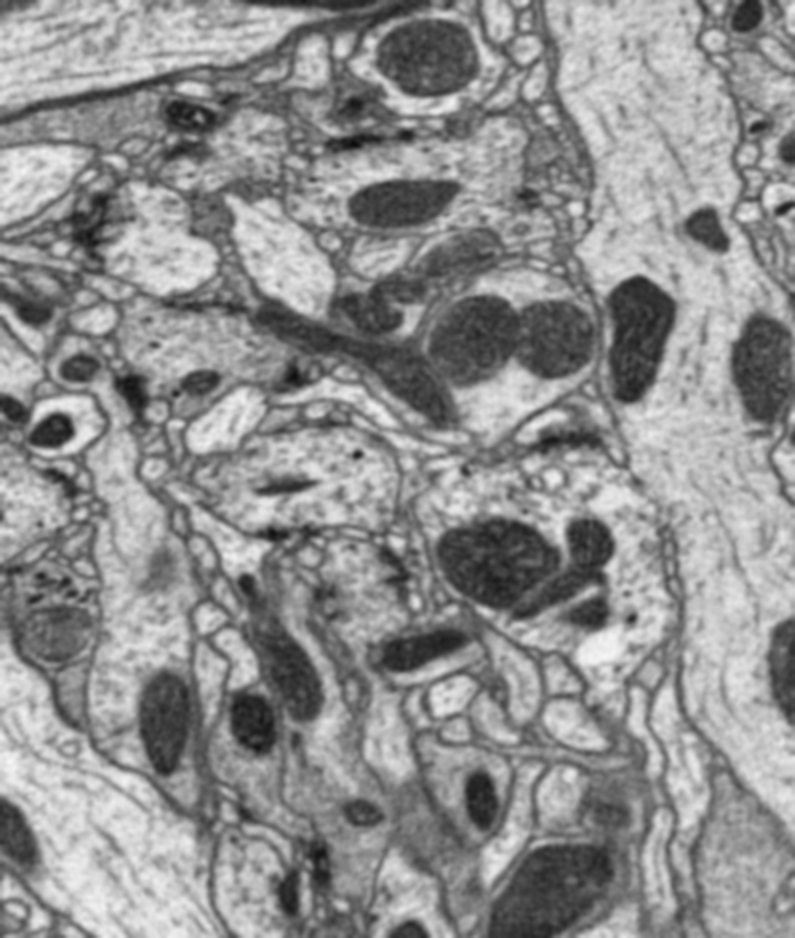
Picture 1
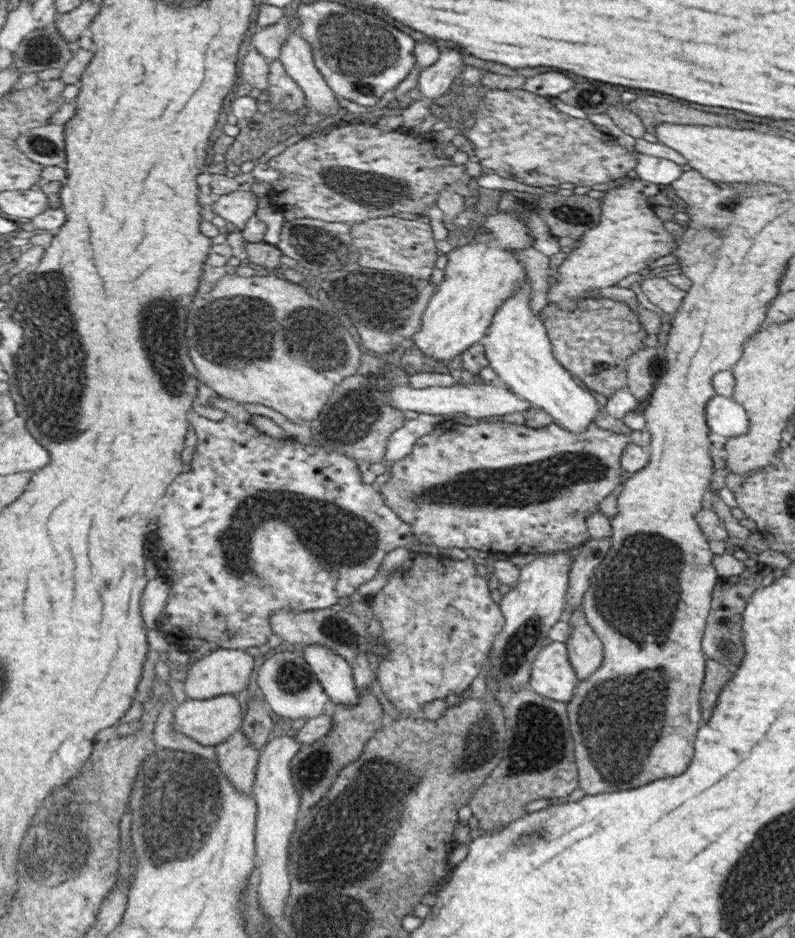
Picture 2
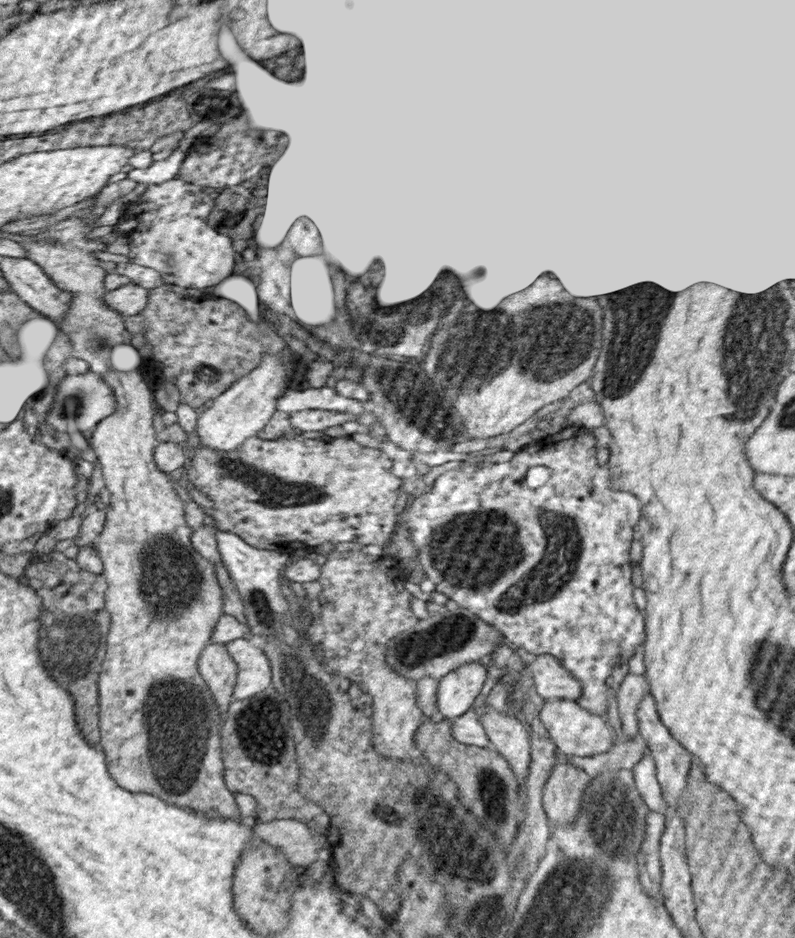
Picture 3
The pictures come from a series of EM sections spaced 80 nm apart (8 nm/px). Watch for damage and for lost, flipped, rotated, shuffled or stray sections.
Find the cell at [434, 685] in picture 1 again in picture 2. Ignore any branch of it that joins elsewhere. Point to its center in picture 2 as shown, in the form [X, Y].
[332, 672]

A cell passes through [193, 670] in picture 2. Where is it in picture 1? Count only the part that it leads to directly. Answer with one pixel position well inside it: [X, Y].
[561, 682]

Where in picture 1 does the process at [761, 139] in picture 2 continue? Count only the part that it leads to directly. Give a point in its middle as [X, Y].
[11, 185]

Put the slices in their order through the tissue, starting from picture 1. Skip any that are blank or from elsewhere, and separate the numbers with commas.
1, 3, 2

